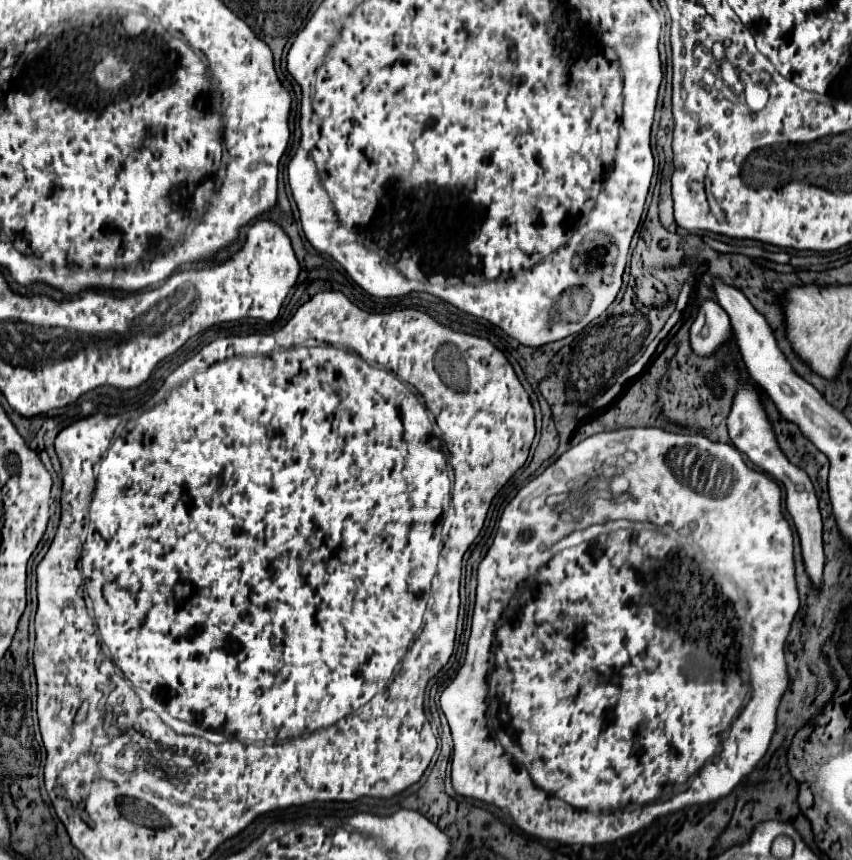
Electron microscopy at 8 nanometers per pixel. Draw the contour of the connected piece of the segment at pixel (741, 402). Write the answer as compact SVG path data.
M744 383L738 393L738 397L734 397L734 405L732 411L728 415L728 433L732 439L732 445L748 455L748 459L758 465L760 469L764 469L766 473L770 473L774 479L778 479L784 487L786 487L786 511L790 513L794 527L798 531L800 537L800 545L802 545L802 561L804 561L804 569L806 575L812 583L812 589L818 593L822 589L822 573L824 573L824 551L822 551L822 517L820 517L820 509L818 509L818 497L814 491L814 485L810 481L810 477L796 465L792 465L780 451L778 441L774 437L774 431L768 423L768 417L760 405L758 393L754 391L752 383Z

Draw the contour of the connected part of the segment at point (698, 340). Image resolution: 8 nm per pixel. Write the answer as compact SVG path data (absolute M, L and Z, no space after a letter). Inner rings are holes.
M706 299L696 313L696 319L690 325L690 343L696 355L712 355L714 351L722 351L724 343L730 339L732 335L732 327L730 327L730 317L726 315L726 311L712 299Z

